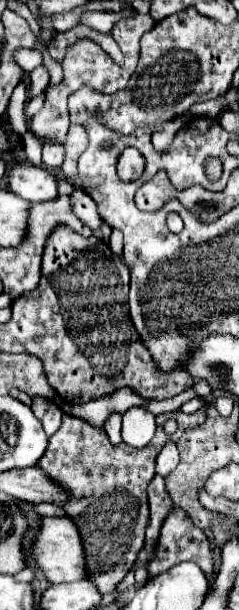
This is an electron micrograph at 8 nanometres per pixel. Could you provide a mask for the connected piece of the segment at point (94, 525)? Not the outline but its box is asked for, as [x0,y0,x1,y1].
[38,405,208,593]

